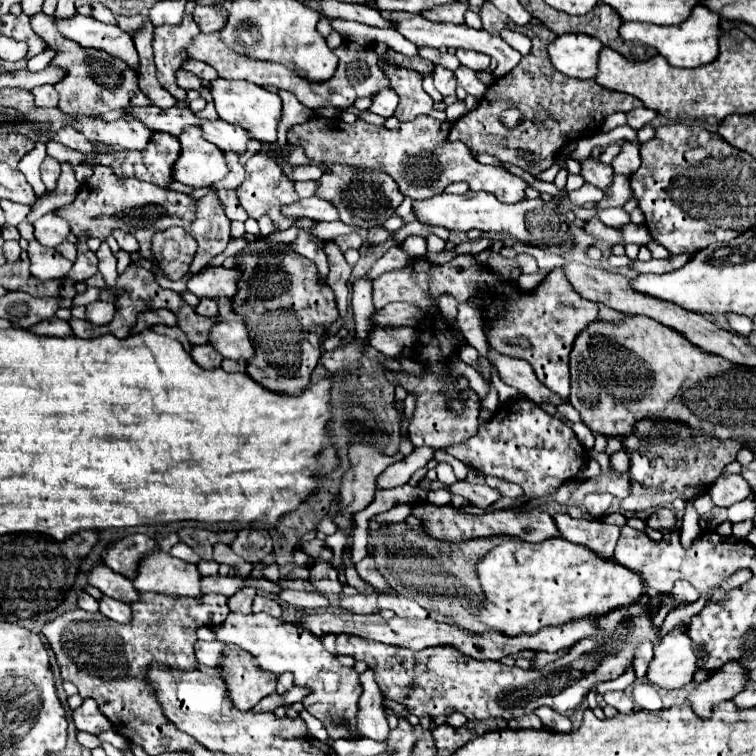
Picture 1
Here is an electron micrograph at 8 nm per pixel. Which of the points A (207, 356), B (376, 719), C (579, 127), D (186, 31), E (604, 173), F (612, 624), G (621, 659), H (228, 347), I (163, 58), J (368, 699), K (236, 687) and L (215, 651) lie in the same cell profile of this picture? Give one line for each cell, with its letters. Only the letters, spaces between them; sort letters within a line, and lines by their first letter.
A
B J
C
D I
E
F G
H
K
L

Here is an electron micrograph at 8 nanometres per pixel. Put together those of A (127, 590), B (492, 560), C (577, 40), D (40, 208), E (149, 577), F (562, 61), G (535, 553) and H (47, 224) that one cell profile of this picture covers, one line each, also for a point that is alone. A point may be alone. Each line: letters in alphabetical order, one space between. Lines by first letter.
A
B G
C F
D
E
H

